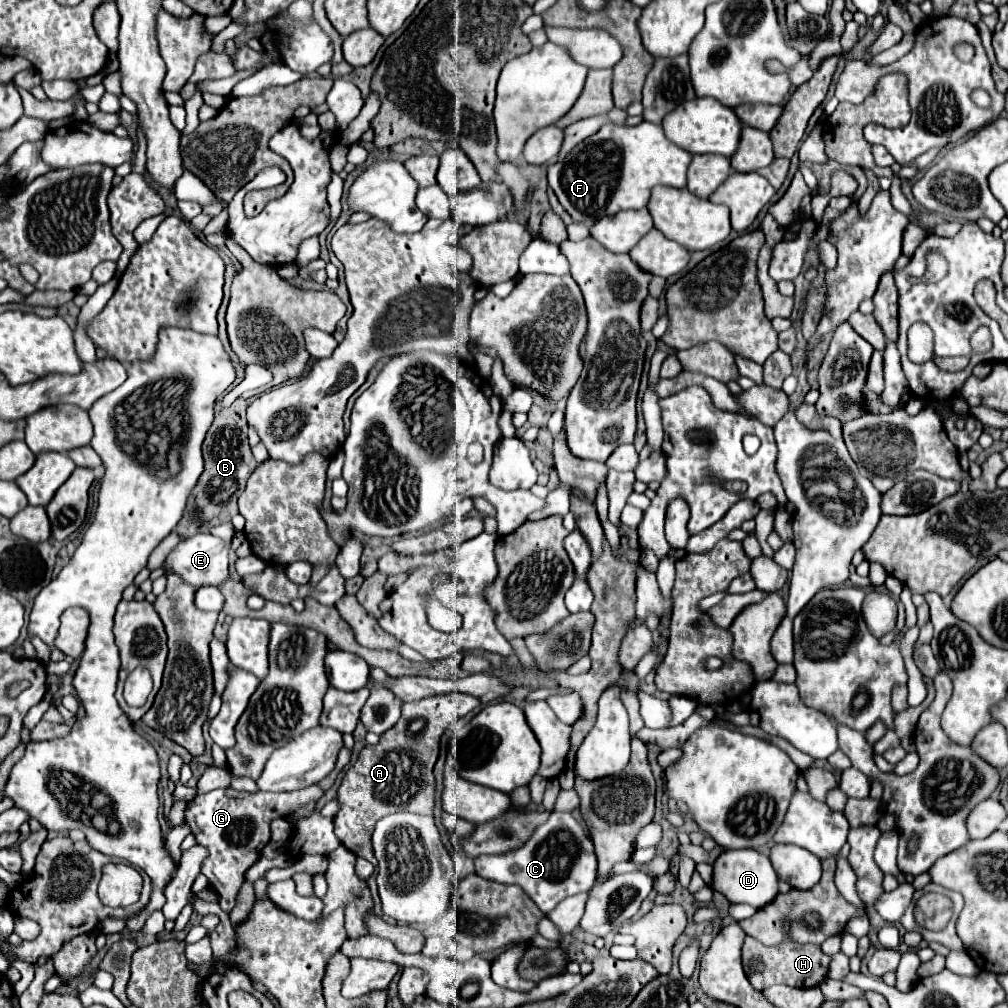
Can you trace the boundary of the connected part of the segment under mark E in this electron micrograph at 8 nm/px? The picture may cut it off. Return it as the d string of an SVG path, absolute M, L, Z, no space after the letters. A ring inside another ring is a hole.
M195 534L175 546L165 566L197 588L219 586L229 576L229 550L231 542L211 534Z

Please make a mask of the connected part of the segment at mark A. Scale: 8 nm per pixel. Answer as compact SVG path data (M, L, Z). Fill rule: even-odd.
M441 694L435 698L423 698L419 702L403 704L399 722L391 730L381 734L379 744L377 746L365 746L361 750L355 766L345 774L345 778L337 790L337 800L341 802L341 810L335 816L335 834L347 850L351 850L355 856L361 856L361 858L365 858L377 866L377 860L373 856L371 836L373 836L375 824L383 816L393 814L393 812L415 812L415 814L433 816L433 808L435 808L433 766L435 766L437 754L439 754L439 738L457 718L463 718L465 714L469 714L479 704L481 704L479 698L475 698L471 694Z

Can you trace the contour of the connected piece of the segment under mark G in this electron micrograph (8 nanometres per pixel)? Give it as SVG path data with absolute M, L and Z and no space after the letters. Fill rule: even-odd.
M307 786L295 792L237 792L231 788L219 788L197 796L187 804L185 820L191 826L197 842L209 848L209 856L203 862L203 874L209 878L211 886L219 894L219 904L223 912L231 912L245 882L245 870L261 856L263 846L269 842L271 822L281 818L281 814L293 814L309 802L317 802L323 796L321 786Z

